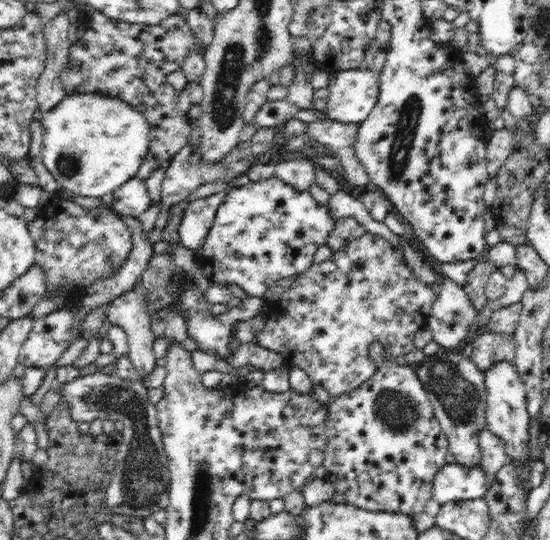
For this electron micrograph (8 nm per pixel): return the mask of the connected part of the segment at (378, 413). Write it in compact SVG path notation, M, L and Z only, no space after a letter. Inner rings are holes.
M391 360L381 361L367 382L332 398L327 410L327 451L322 466L336 491L345 494L347 503L364 510L401 512L410 516L425 511L427 501L432 498L435 474L446 465L448 441L417 373L408 365L401 366Z

